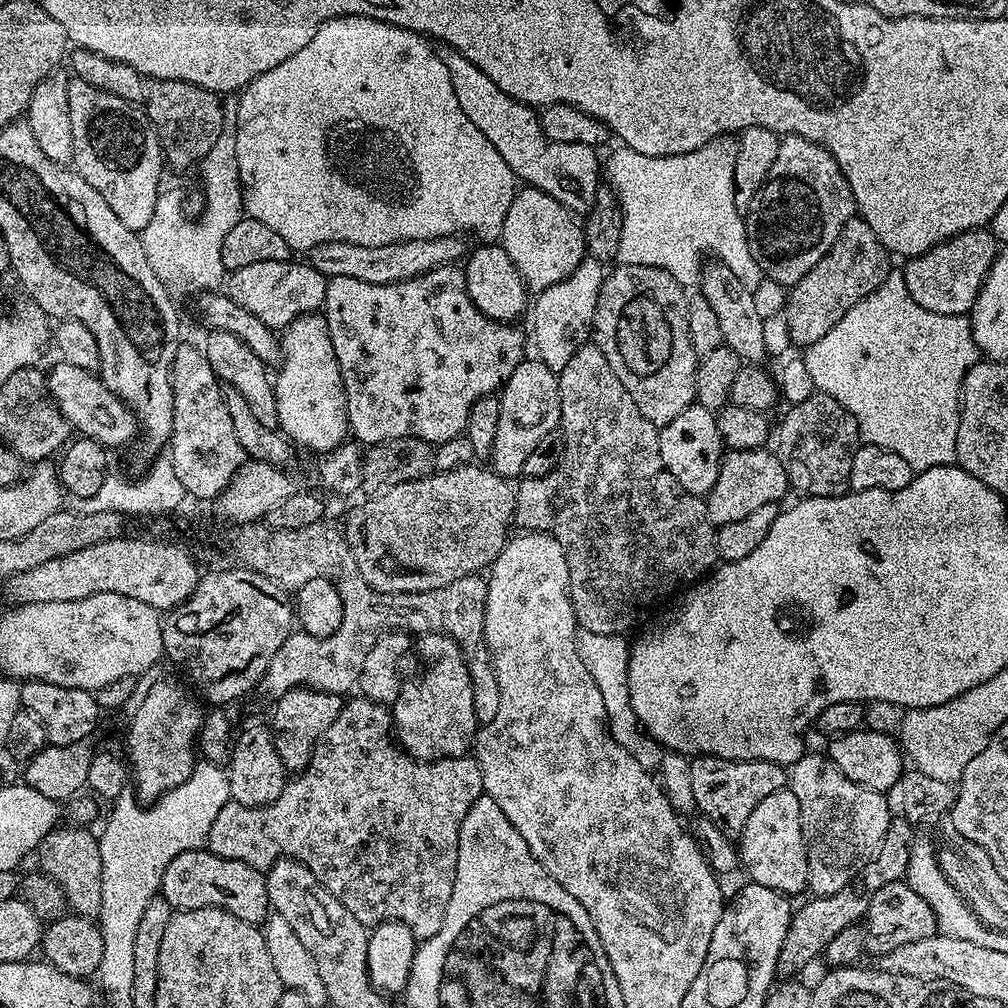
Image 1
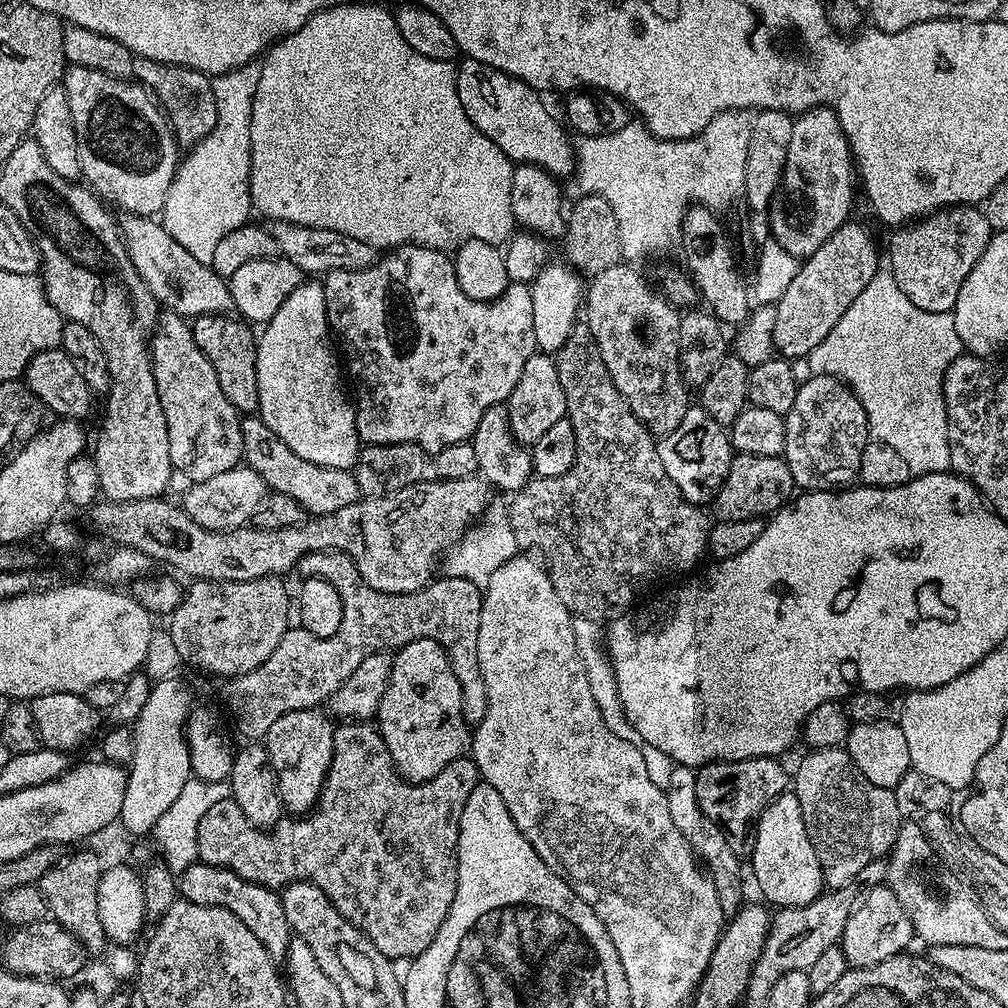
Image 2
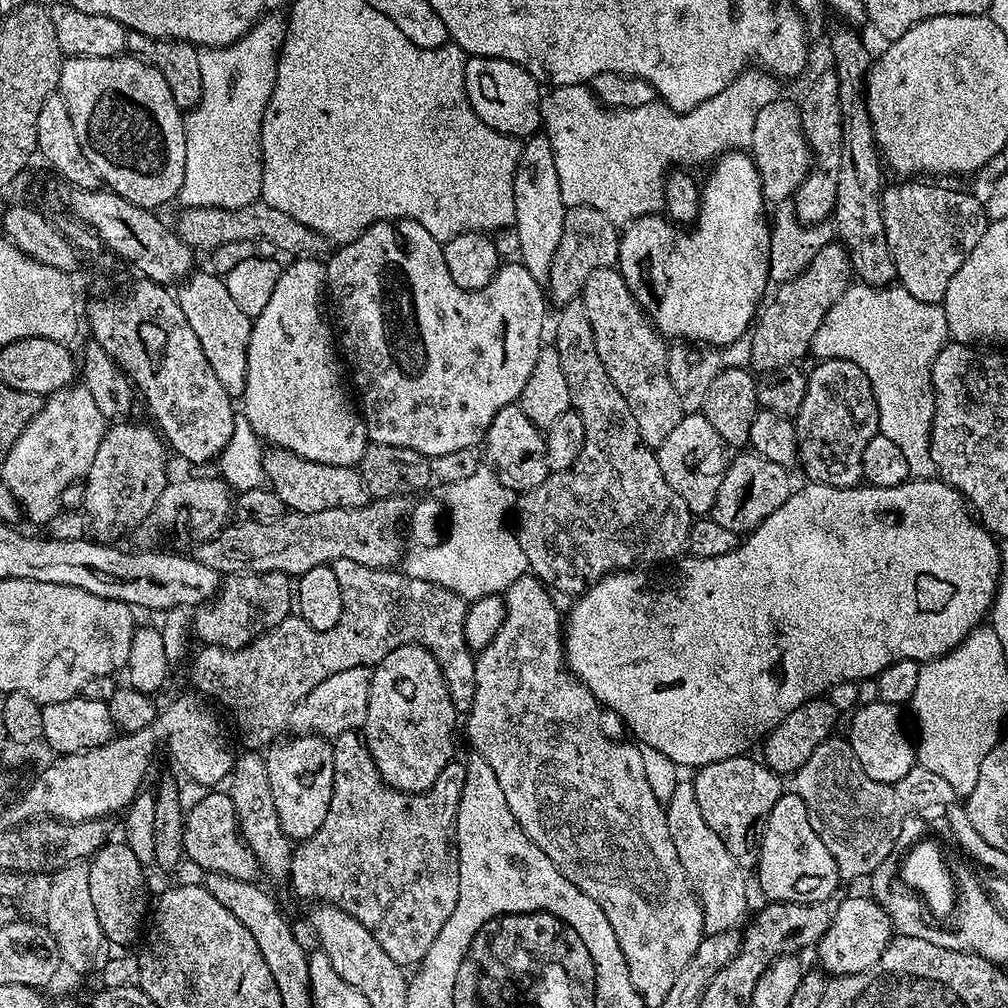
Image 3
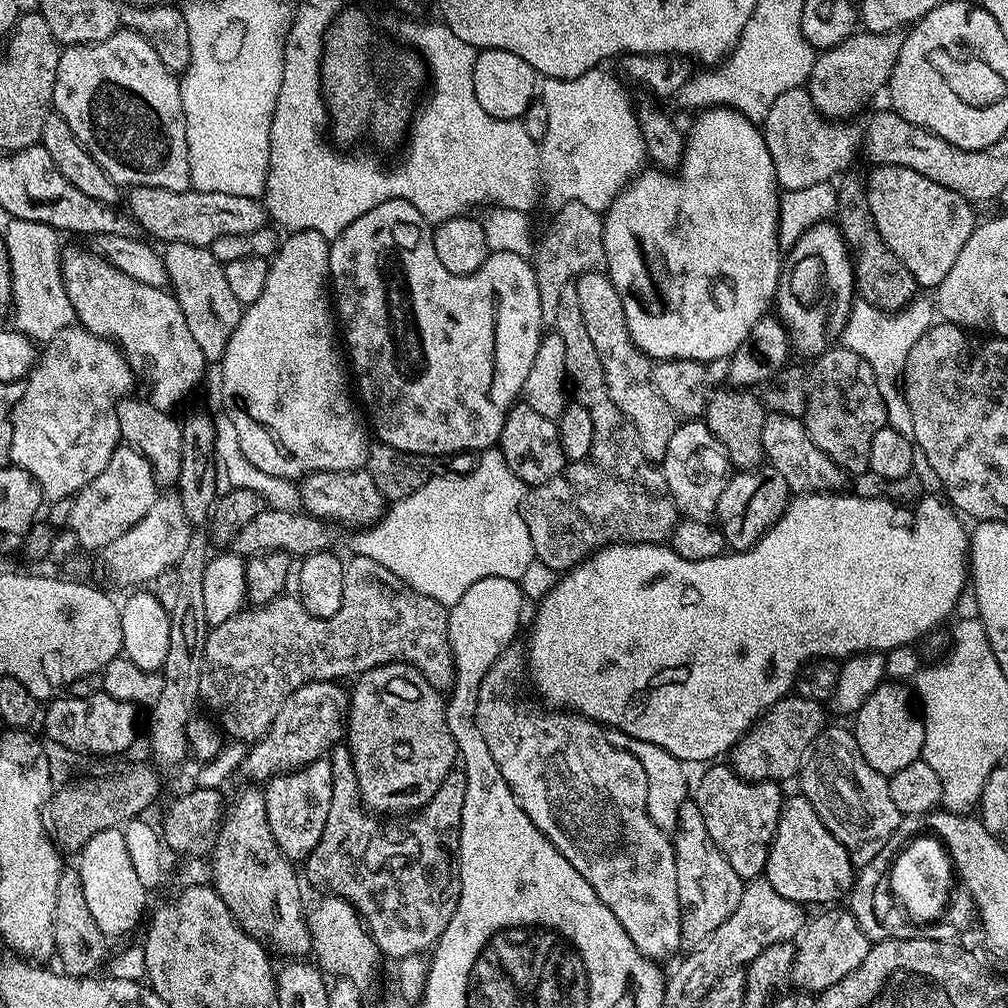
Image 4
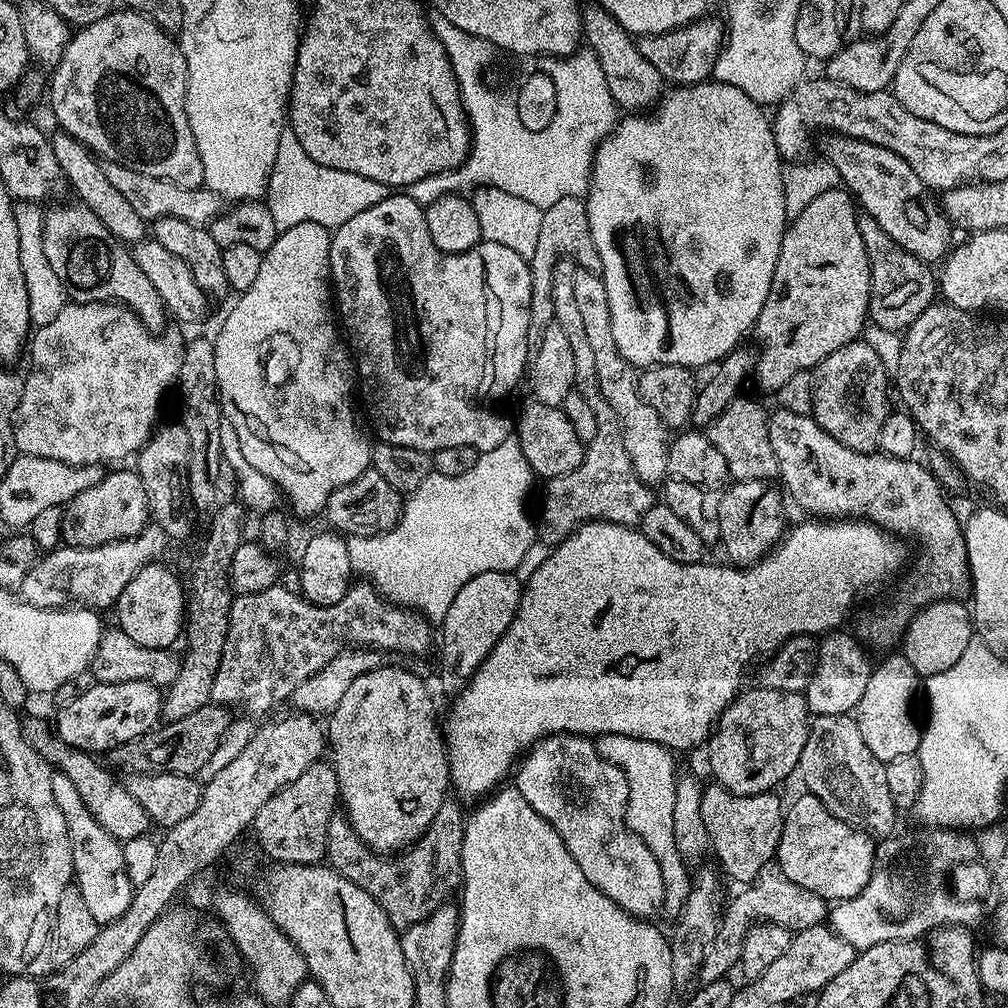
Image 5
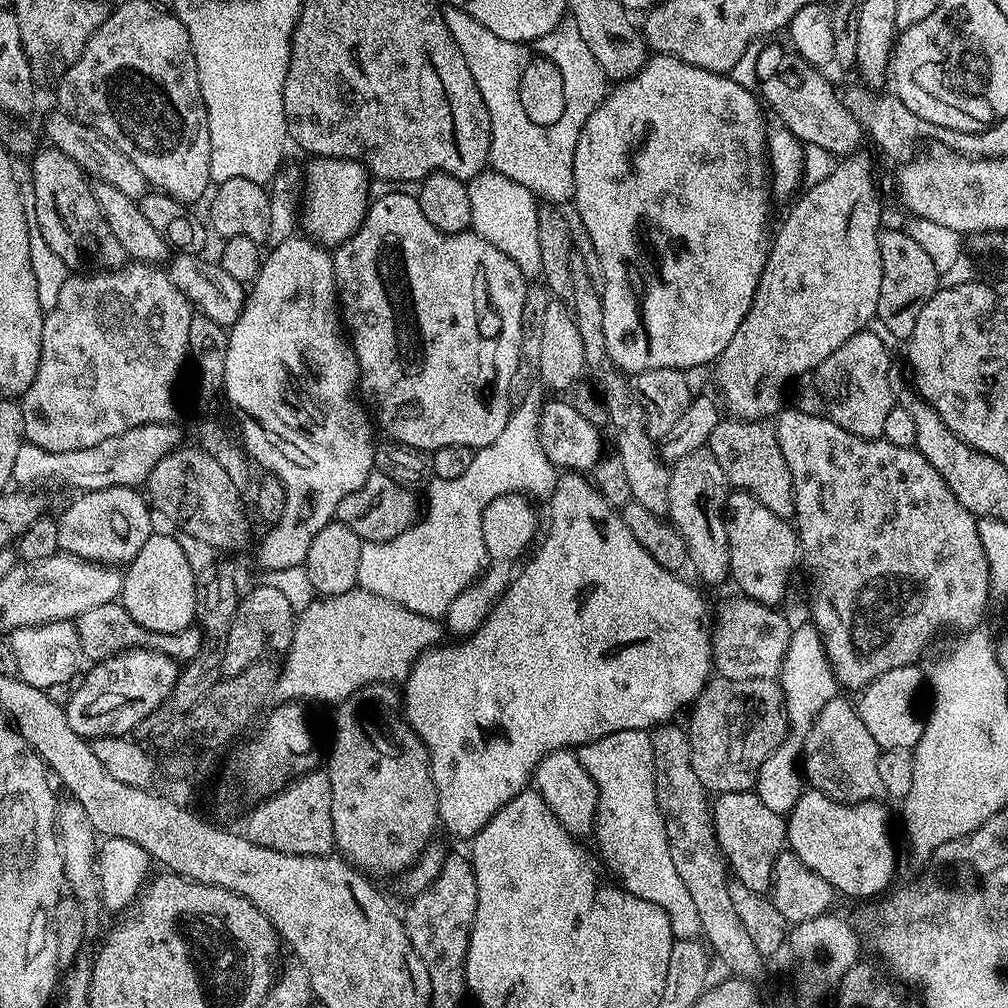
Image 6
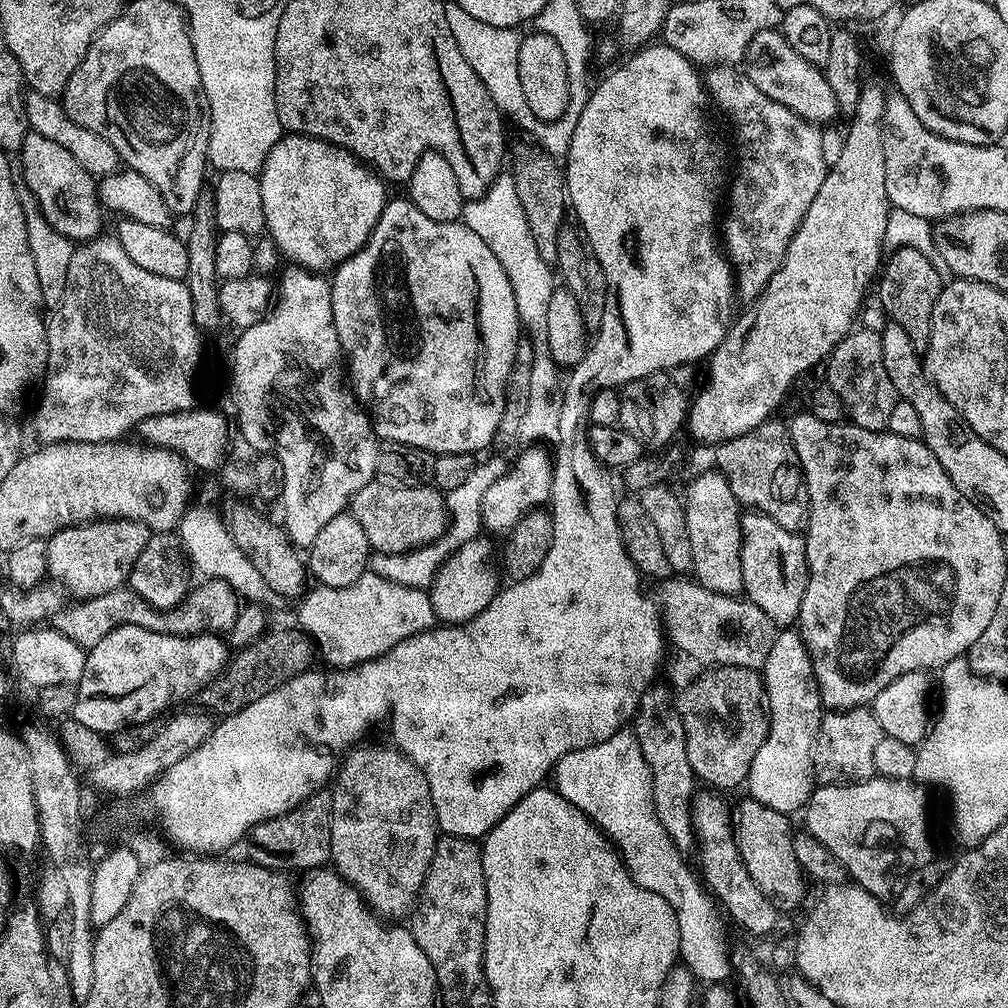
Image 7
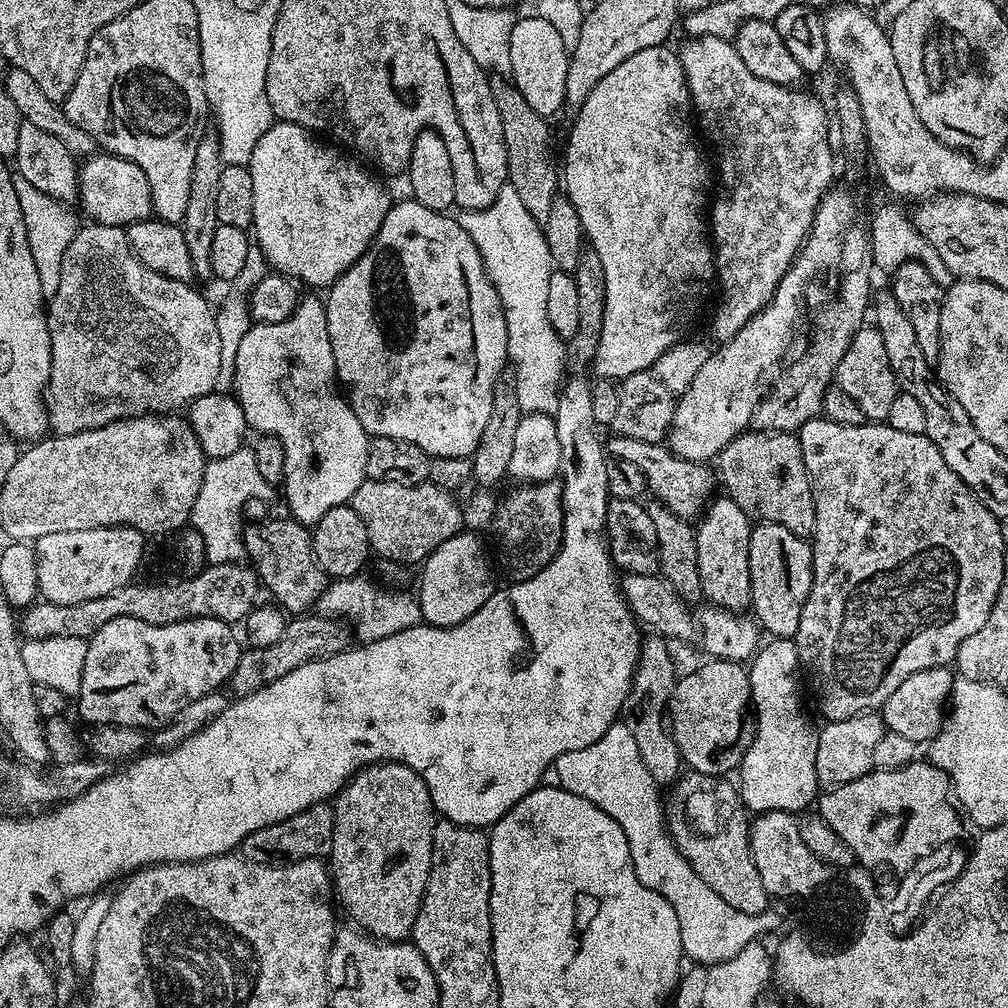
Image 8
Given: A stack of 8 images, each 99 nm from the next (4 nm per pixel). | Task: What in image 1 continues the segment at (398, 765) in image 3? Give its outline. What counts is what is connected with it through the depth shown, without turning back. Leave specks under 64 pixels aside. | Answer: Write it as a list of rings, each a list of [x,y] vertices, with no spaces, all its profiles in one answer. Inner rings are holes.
[[[426,632],[415,641],[414,648],[417,653],[420,651],[420,656],[426,663],[432,665],[425,670],[424,676],[410,681],[409,684],[408,681],[401,683],[398,698],[390,706],[395,739],[416,760],[445,760],[465,755],[473,747],[478,725],[474,714],[474,690],[470,670],[460,653],[458,642],[441,632]]]

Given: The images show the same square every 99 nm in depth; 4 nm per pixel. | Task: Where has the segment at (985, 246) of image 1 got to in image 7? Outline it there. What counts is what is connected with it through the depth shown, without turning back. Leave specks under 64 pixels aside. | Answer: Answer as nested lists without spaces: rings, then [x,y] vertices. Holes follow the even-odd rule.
[[[775,28],[762,30],[750,38],[750,46],[742,61],[744,75],[766,94],[766,98],[774,98],[774,102],[782,102],[786,110],[798,114],[810,124],[827,125],[827,120],[838,116],[834,90],[830,90],[830,82],[826,82],[823,71],[817,65],[806,62],[784,35]]]

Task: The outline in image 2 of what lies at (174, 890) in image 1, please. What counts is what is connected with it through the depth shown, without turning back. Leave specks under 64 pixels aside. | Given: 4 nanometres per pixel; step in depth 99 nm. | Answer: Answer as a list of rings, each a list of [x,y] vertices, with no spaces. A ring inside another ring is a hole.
[[[197,862],[179,873],[178,892],[183,899],[195,904],[209,904],[230,910],[230,914],[234,914],[241,920],[246,930],[250,930],[254,938],[258,938],[262,946],[266,946],[272,960],[280,962],[287,957],[294,933],[286,918],[286,910],[280,901],[279,891],[258,886],[254,882],[246,882],[246,878],[225,868]]]

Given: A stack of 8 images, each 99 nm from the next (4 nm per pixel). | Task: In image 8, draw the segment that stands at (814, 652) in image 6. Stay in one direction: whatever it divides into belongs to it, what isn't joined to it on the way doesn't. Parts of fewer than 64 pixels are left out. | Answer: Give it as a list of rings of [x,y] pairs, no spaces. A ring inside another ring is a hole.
[[[792,638],[769,639],[750,661],[748,677],[756,733],[738,769],[738,791],[749,813],[800,814],[817,799],[817,729],[808,725],[800,705],[800,684],[796,681],[796,672],[800,671],[800,655]]]

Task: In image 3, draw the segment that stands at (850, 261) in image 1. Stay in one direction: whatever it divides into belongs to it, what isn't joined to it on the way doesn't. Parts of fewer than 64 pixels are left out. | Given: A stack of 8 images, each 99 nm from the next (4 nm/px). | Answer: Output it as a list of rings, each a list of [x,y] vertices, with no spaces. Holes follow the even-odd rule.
[[[833,242],[818,250],[809,265],[793,280],[781,283],[775,289],[776,297],[772,301],[769,299],[759,309],[750,329],[751,367],[757,373],[763,374],[796,364],[804,355],[807,357],[814,333],[818,331],[818,326],[822,326],[822,318],[826,318],[830,306],[834,306],[838,298],[842,298],[842,294],[853,280],[852,263],[843,244]]]

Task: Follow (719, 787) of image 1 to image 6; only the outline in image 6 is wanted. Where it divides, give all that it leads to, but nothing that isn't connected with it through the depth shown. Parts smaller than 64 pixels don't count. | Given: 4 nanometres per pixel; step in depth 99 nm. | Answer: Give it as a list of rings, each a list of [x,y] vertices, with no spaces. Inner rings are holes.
[[[755,791],[721,792],[711,805],[712,821],[718,838],[720,852],[739,884],[761,894],[772,886],[774,862],[785,851],[788,826],[785,817],[770,810]]]

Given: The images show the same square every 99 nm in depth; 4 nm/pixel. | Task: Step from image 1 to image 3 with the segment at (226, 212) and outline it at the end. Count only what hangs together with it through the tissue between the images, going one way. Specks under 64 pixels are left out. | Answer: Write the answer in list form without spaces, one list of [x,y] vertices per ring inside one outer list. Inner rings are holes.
[[[265,14],[245,36],[227,48],[205,48],[200,52],[202,98],[184,118],[186,174],[178,197],[184,208],[241,208],[260,199],[260,131],[274,90],[276,63],[286,27],[278,17]]]

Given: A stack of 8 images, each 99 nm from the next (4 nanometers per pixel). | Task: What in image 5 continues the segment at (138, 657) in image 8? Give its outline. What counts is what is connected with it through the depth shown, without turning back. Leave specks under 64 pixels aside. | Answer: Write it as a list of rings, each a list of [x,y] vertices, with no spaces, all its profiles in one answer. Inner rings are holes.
[[[148,680],[117,684],[96,682],[83,689],[74,702],[59,705],[60,713],[56,716],[56,724],[54,720],[54,731],[71,748],[93,754],[108,754],[113,748],[153,731],[161,719],[161,703],[161,689]]]

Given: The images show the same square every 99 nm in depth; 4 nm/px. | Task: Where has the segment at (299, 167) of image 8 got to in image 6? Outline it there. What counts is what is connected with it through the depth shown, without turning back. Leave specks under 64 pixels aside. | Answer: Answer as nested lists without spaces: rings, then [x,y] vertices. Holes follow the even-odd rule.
[[[312,158],[307,161],[304,172],[302,168],[302,200],[304,205],[298,208],[298,224],[303,235],[309,240],[329,249],[345,244],[359,230],[368,213],[370,195],[368,180],[370,173],[363,164],[354,160],[338,158]]]

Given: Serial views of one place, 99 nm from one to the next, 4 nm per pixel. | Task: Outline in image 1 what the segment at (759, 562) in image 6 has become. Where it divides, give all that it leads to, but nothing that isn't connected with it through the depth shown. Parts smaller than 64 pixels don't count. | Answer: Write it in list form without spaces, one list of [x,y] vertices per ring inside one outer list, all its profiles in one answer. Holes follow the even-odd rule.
[[[767,447],[729,451],[720,463],[718,482],[714,482],[706,497],[708,517],[710,522],[717,526],[726,522],[739,522],[741,518],[754,514],[754,510],[761,506],[779,505],[780,499],[786,494],[789,495],[789,492],[788,475],[775,451]]]

